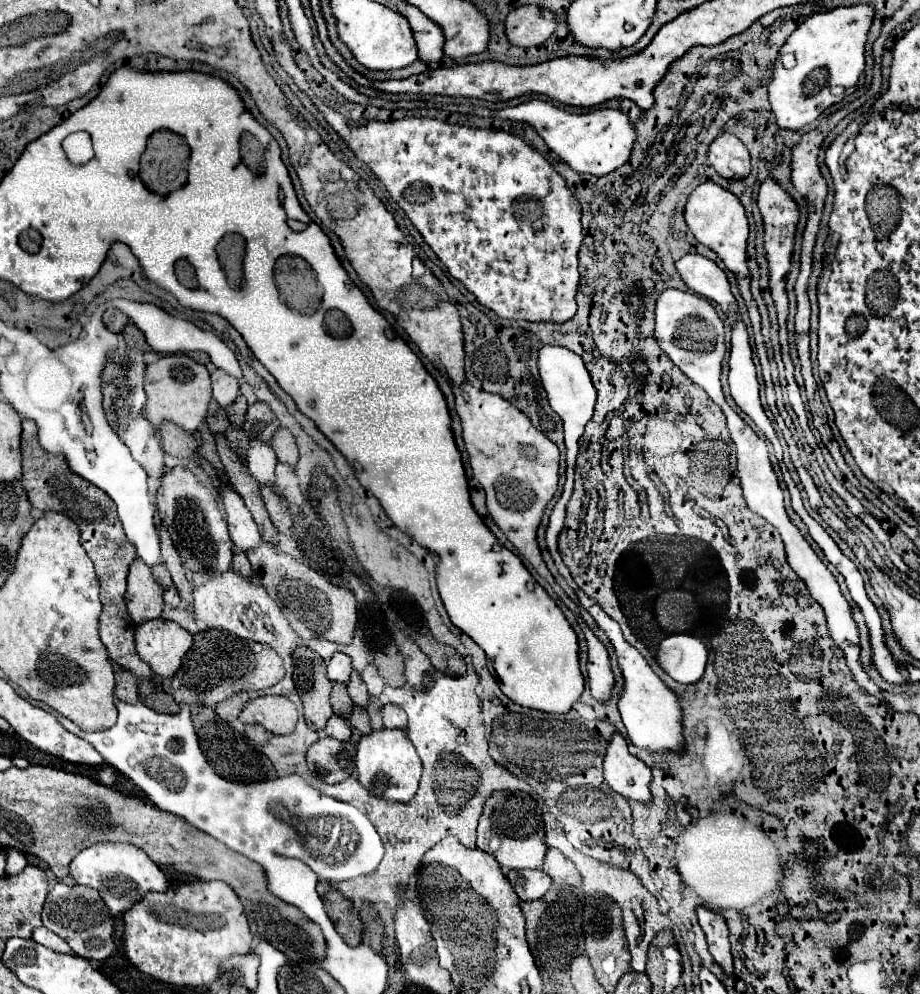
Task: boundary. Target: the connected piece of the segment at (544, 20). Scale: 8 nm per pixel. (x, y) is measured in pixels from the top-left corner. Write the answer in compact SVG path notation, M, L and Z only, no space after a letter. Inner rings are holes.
M521 6L509 12L505 34L513 46L529 48L543 44L555 30L555 14L539 6Z

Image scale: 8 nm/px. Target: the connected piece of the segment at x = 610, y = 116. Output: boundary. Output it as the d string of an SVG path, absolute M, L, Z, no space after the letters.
M529 100L513 108L489 112L489 116L497 116L501 120L517 120L527 122L535 128L535 132L545 140L551 152L555 152L565 164L569 164L577 174L591 174L591 176L605 176L615 168L623 166L629 160L631 146L635 140L635 130L629 118L621 110L613 108L599 108L587 114L569 114L549 102L543 100Z

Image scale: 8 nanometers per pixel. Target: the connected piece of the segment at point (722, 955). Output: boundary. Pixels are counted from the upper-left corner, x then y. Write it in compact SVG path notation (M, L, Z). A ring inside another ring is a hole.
M697 908L699 926L703 928L709 944L709 952L713 954L715 962L723 968L725 974L733 974L733 956L729 946L729 930L721 914L715 914L707 908Z

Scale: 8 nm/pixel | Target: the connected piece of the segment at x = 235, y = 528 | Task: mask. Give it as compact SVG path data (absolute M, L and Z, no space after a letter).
M223 484L221 500L223 500L225 512L227 512L229 534L231 534L235 548L239 548L243 552L257 548L257 544L261 544L261 534L257 530L257 524L255 524L251 512L247 510L243 498L233 488Z

